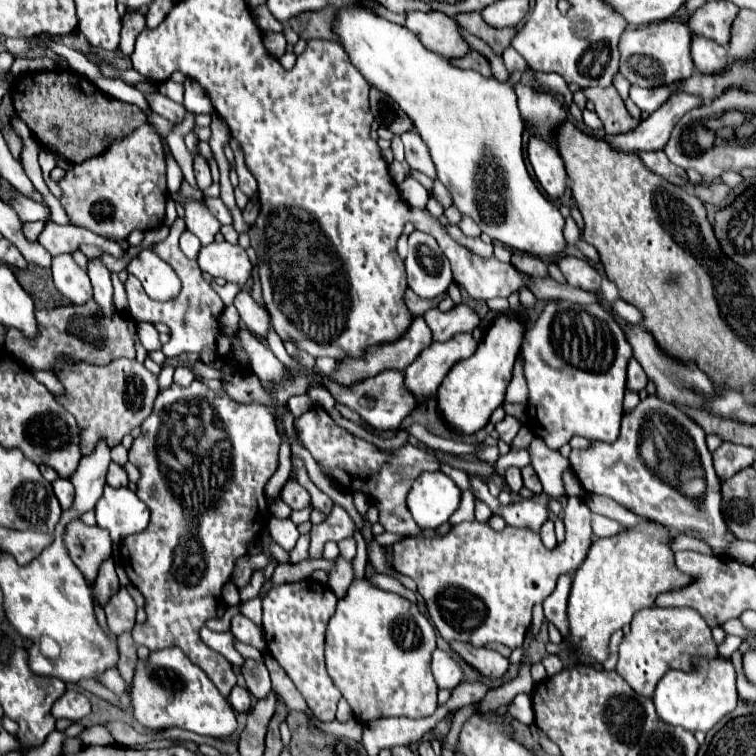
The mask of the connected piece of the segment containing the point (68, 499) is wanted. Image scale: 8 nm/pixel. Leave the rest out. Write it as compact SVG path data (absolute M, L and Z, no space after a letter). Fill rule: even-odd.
M58 479L58 481L52 483L52 487L54 487L54 493L56 493L58 501L60 501L60 507L68 509L72 505L72 501L74 501L74 487L70 485L70 481L68 479Z

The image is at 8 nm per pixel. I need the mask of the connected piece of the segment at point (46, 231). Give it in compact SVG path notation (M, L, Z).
M52 221L38 235L38 243L42 243L42 247L45 247L53 257L63 253L72 253L72 245L83 244L98 245L104 253L114 255L114 257L124 255L124 251L114 241L92 233L90 229L76 227L76 225L60 227L60 225L52 225Z

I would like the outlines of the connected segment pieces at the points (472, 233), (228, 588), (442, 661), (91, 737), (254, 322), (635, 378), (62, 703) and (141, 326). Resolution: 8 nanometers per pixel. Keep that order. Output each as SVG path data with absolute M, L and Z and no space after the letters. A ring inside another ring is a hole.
M462 217L462 221L458 223L458 227L460 227L460 231L466 235L466 237L478 237L482 231L480 231L480 227L474 223L474 219L470 219L470 217Z
M230 581L230 583L226 583L224 585L224 589L222 589L222 603L226 605L226 607L234 607L234 605L238 605L240 603L240 597L238 597L238 589L236 589L236 585Z
M436 649L432 655L432 673L438 687L442 689L454 689L462 681L460 663L440 649Z
M102 725L98 727L88 727L82 735L80 735L84 745L112 745L114 737L110 735L110 731Z
M238 293L234 299L234 307L240 313L240 319L244 323L246 329L250 329L256 337L264 339L268 333L268 325L270 325L270 315L264 307L258 307L254 303L254 299L248 293Z
M632 357L630 363L628 363L628 381L626 381L626 389L628 391L636 391L640 393L648 383L648 377L644 373L644 369L640 367L640 363Z
M68 687L66 693L52 707L54 719L80 721L88 713L90 713L90 701L78 689L74 689L74 687Z
M137 322L137 335L144 346L150 351L161 350L162 343L159 340L159 333L153 324L147 322Z

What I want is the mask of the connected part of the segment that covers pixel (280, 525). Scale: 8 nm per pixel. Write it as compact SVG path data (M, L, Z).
M272 517L268 521L268 533L284 551L292 551L300 537L296 525L290 519L278 519L278 517Z

